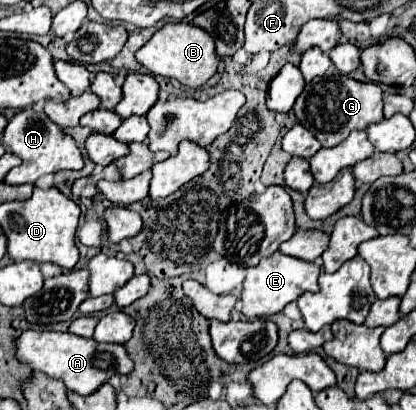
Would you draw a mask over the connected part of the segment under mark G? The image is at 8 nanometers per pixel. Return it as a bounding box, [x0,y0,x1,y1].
[294,72,382,148]

